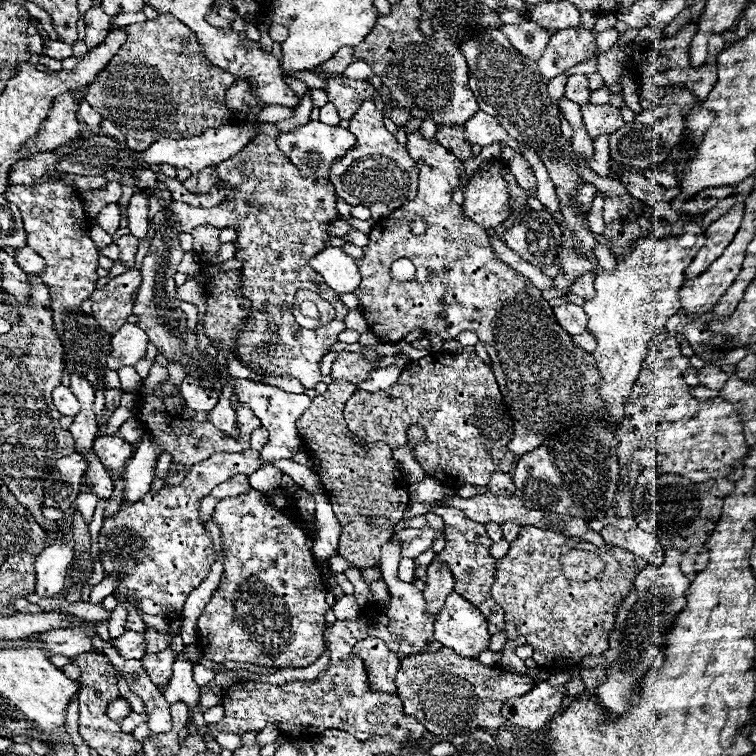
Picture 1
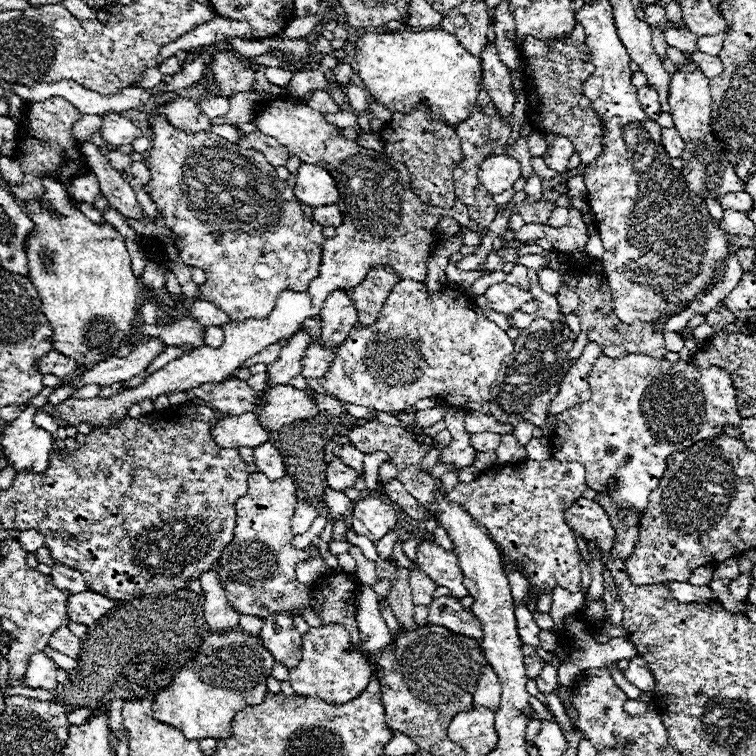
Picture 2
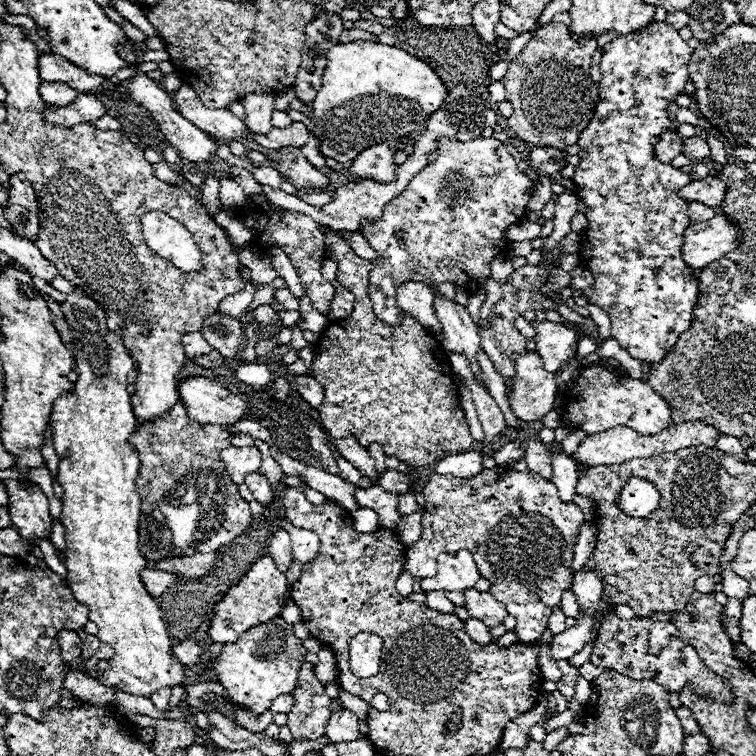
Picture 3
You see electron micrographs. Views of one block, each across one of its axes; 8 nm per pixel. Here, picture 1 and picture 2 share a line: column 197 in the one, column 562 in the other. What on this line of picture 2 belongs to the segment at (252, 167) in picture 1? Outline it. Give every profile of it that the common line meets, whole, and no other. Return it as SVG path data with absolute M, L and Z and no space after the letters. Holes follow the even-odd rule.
M556 206L556 208L550 212L548 226L552 226L552 228L562 228L562 226L566 226L568 220L570 220L570 210Z

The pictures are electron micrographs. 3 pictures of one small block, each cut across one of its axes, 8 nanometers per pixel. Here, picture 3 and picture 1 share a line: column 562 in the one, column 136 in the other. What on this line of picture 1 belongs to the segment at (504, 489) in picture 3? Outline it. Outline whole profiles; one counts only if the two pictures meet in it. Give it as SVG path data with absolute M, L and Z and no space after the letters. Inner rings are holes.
M246 450L238 454L212 454L210 458L198 462L192 466L188 476L178 484L178 486L164 486L156 494L146 494L138 502L124 506L116 516L104 520L100 536L98 536L98 548L100 548L100 562L106 572L106 576L114 572L122 572L120 576L120 586L116 588L118 594L126 594L128 590L136 592L140 598L140 608L150 614L150 616L162 616L166 620L180 618L184 602L188 594L198 588L208 572L210 566L214 564L214 548L210 542L210 534L206 534L204 524L198 520L198 508L200 500L210 494L210 490L228 478L236 474L245 474L250 476L256 470L262 468L262 458L260 452L256 450Z

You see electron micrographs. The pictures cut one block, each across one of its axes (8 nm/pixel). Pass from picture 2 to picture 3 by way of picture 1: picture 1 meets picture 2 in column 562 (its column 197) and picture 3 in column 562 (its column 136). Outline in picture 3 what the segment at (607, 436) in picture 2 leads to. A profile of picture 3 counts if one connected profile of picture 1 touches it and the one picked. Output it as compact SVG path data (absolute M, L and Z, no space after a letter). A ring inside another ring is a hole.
M584 364L578 370L574 384L564 392L562 410L562 420L586 434L606 432L614 426L628 426L642 434L660 434L660 430L666 430L672 422L672 406L664 396L654 392L650 384L598 364Z

